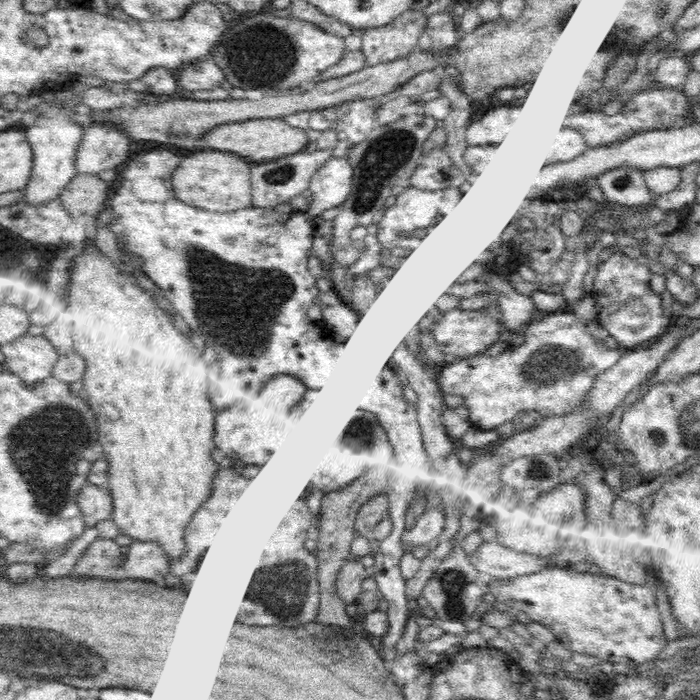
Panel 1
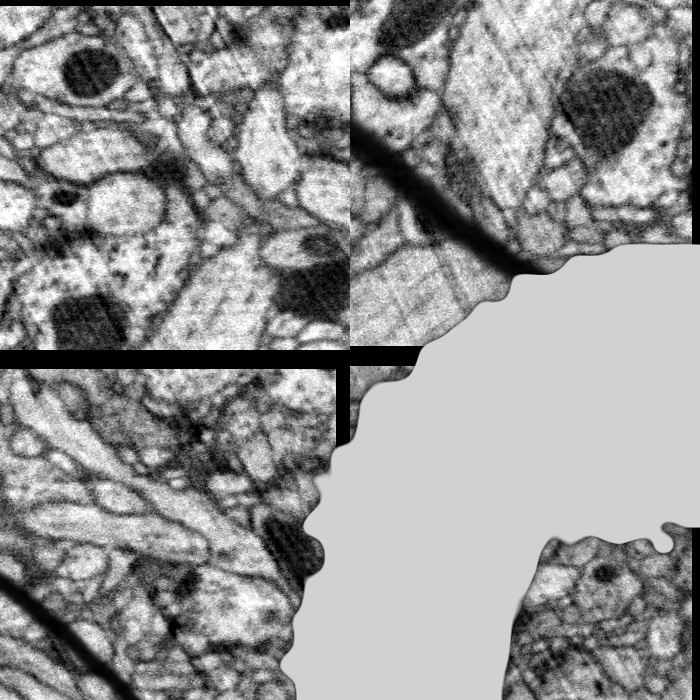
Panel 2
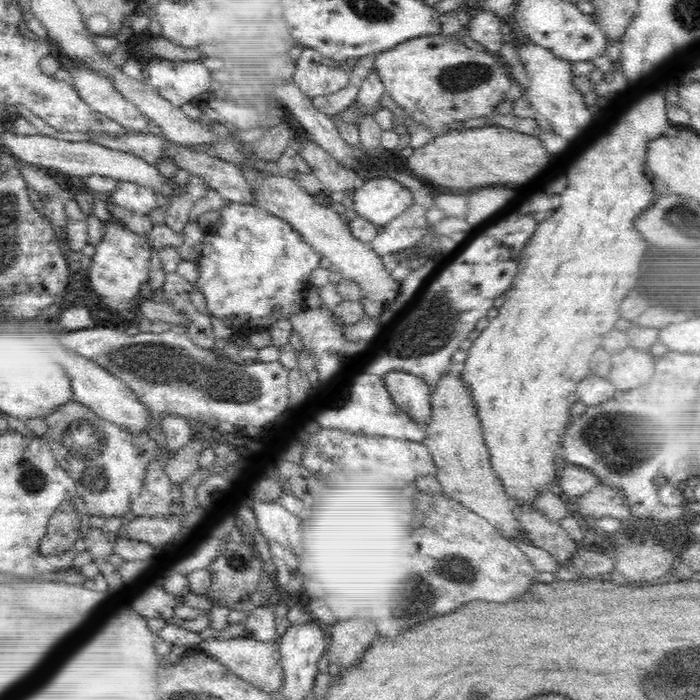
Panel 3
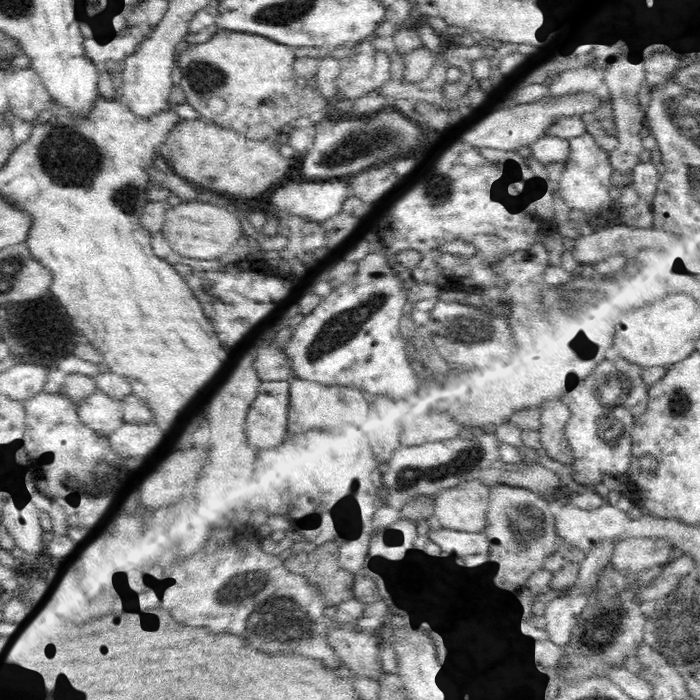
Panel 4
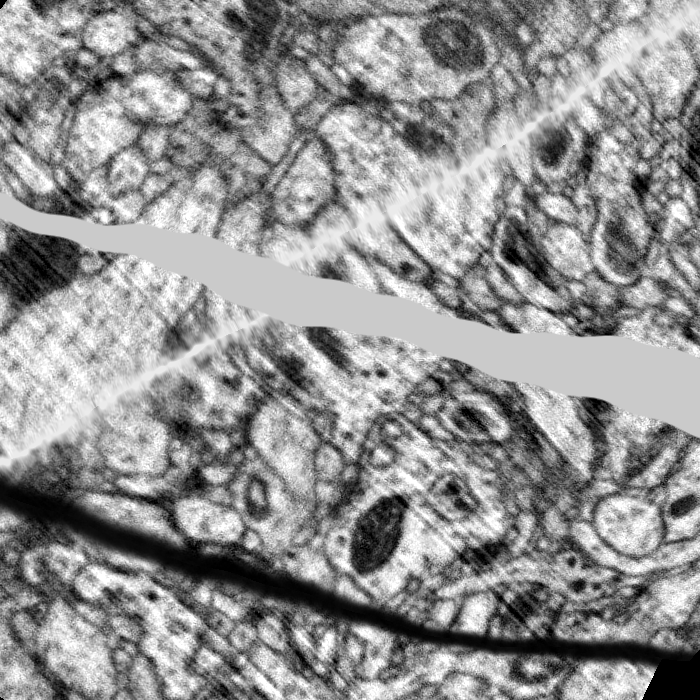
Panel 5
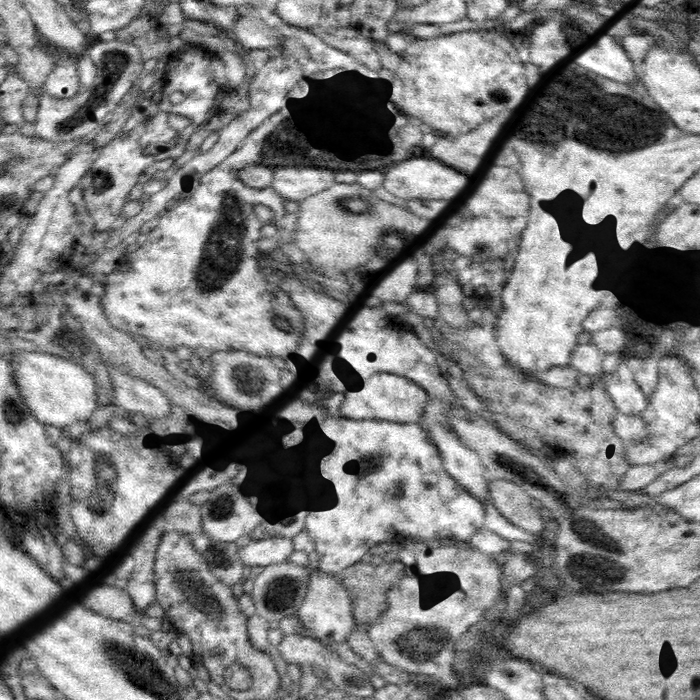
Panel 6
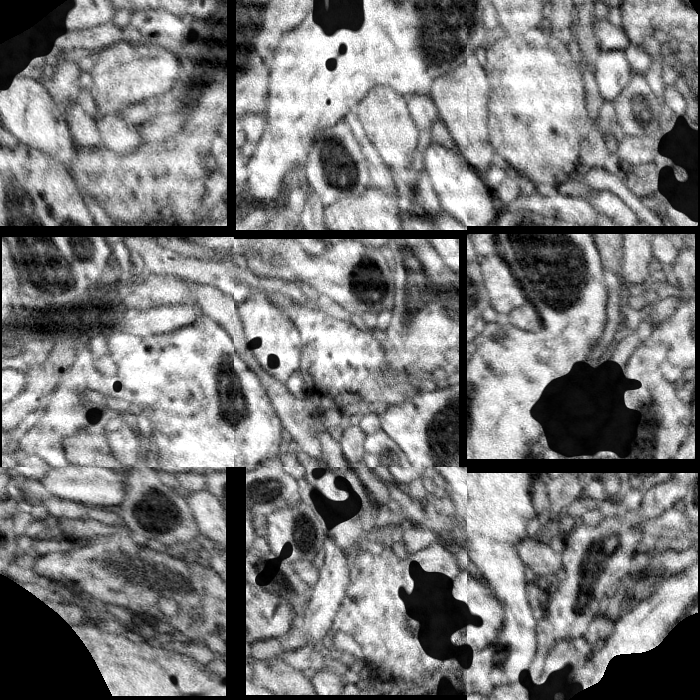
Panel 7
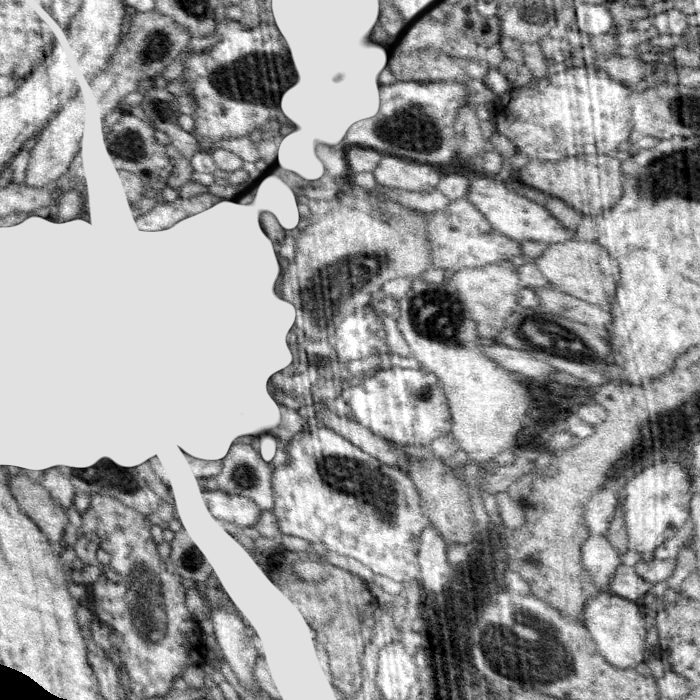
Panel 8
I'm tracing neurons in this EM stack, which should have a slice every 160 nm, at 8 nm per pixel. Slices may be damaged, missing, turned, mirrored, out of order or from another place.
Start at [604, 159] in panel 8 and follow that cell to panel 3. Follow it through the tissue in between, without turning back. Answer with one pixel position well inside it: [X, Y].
[496, 156]

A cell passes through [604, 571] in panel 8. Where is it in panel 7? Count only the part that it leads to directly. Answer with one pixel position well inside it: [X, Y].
[114, 133]

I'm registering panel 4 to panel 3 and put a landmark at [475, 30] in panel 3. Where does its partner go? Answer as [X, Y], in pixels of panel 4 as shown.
[202, 25]

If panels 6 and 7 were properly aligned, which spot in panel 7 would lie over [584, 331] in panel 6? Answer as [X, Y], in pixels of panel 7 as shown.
[246, 127]

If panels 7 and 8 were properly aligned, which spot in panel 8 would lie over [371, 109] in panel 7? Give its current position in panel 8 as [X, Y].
[589, 285]

